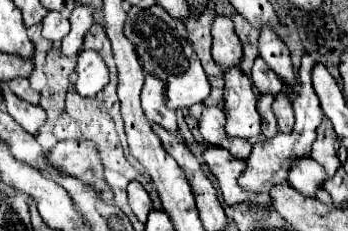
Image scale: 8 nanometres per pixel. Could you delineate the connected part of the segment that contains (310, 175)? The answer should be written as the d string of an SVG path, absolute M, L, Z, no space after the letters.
M307 155L307 157L301 157L301 159L295 159L295 161L293 161L293 167L289 169L287 181L289 181L289 185L293 185L299 193L313 197L313 195L315 195L315 193L313 193L315 187L319 187L319 185L325 181L325 177L327 177L325 169Z

